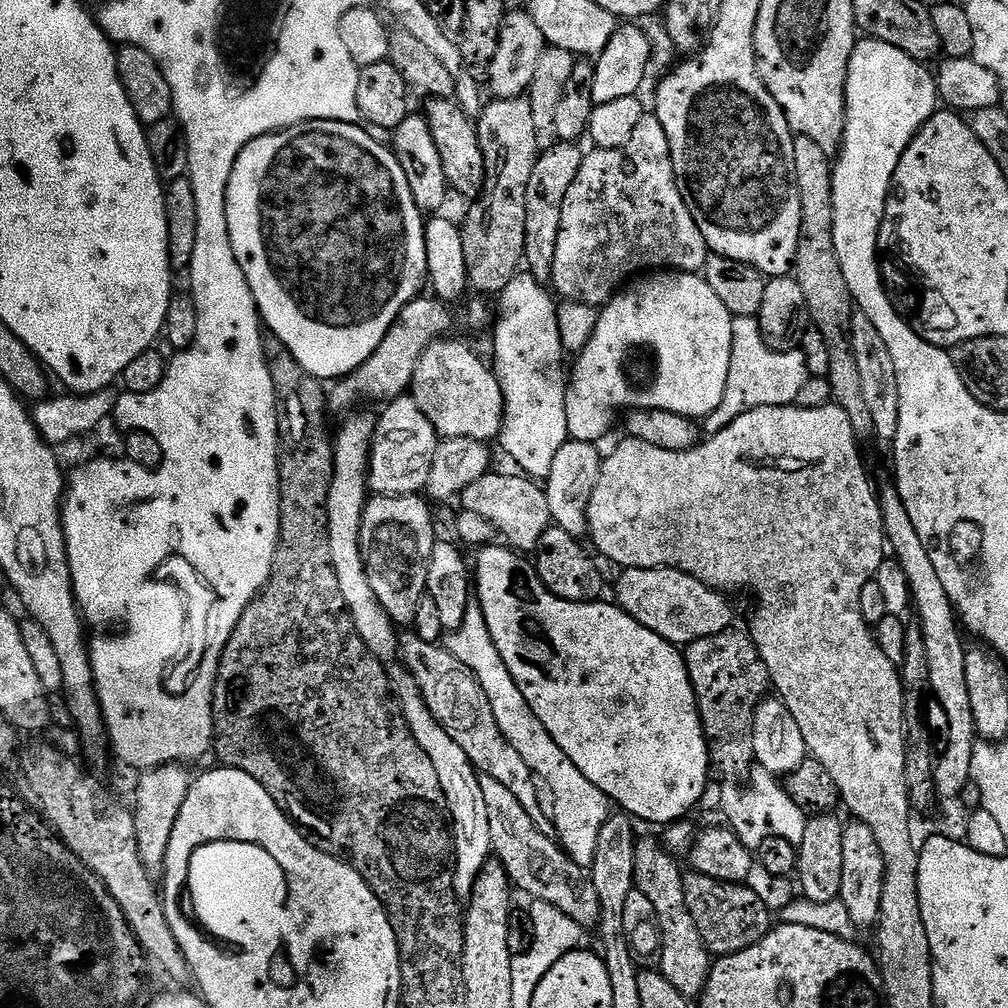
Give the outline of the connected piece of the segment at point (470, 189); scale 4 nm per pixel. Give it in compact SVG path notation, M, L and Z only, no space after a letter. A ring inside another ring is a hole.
M442 96L433 97L424 110L431 133L434 134L435 144L442 155L443 172L449 187L456 193L462 194L469 200L476 200L487 187L486 170L488 171L487 157L483 145L480 143L479 129L471 115L460 107L453 99Z

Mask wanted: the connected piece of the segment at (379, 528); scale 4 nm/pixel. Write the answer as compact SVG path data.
M373 495L364 507L360 542L364 550L366 571L370 582L376 585L376 597L393 624L415 625L418 606L428 591L430 562L438 539L436 524L432 521L429 501L415 496Z

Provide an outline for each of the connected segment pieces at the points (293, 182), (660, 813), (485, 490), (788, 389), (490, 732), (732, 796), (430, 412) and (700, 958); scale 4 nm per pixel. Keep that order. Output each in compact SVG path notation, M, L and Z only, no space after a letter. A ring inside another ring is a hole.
M311 120L309 124L298 124L294 128L270 132L267 136L259 136L250 141L240 151L228 179L226 218L230 226L230 242L246 274L246 284L254 294L263 327L284 343L281 344L283 351L293 356L302 370L306 370L311 376L317 376L322 382L335 382L341 376L349 376L358 371L372 357L374 350L382 346L382 338L386 338L404 307L421 295L429 283L425 213L416 205L410 182L406 178L406 170L402 170L395 151L389 145L387 148L386 145L379 144L371 134L373 135L367 127L360 124L347 124L337 120Z
M503 546L481 547L475 554L474 560L474 590L478 595L478 606L483 609L486 624L490 630L494 644L498 646L498 652L502 654L502 660L506 662L506 668L514 678L518 690L522 690L522 696L530 706L530 710L542 722L542 726L554 738L554 742L602 790L613 805L619 806L628 816L637 821L645 820L648 824L660 824L667 826L678 820L683 820L689 814L688 811L699 802L708 788L708 768L710 769L710 753L708 750L708 737L704 734L703 722L700 720L700 707L696 704L696 691L692 685L688 667L684 661L684 653L677 645L666 642L654 630L646 630L642 622L630 618L615 603L593 602L590 604L575 604L569 600L558 598L542 582L542 578L536 573L533 561L517 554L511 547Z
M489 470L478 482L466 486L466 490L461 492L458 497L459 507L466 511L474 511L477 514L482 514L482 517L494 524L499 535L503 537L504 540L505 538L509 540L505 541L507 541L517 553L535 553L536 547L540 544L540 539L546 534L546 530L553 527L548 493L539 483L537 483L537 481L523 474L507 476L504 472L496 471L497 470Z
M738 316L732 321L732 357L726 394L720 405L706 417L709 429L725 428L730 422L758 406L795 405L802 386L810 379L807 358L800 350L777 350L762 338L759 319L755 316Z
M409 634L405 640L403 637L402 656L408 659L407 667L415 676L428 709L434 714L442 730L446 730L446 734L450 734L450 738L454 738L454 742L458 742L458 746L466 750L466 758L470 758L477 773L502 782L502 786L506 786L506 790L510 790L510 794L514 794L514 798L522 802L522 810L530 814L538 830L555 837L555 821L541 811L541 803L538 801L537 791L534 790L536 773L530 770L530 766L526 766L522 754L518 754L518 750L514 750L514 746L510 746L510 742L502 734L498 718L494 718L490 698L482 682L478 682L474 670L458 662L458 658L454 658L447 647L426 642L415 634Z
M756 766L751 769L752 781L744 789L728 784L720 796L724 816L732 831L737 832L747 848L755 849L764 839L784 838L797 846L802 842L809 817L793 802L787 787L765 768Z
M441 338L434 341L426 354L422 354L422 362L418 362L418 370L414 370L410 395L436 427L436 435L453 440L454 438L474 438L492 442L499 437L504 427L504 394L500 383L496 380L495 371L480 361L480 356L468 344L453 338Z
M637 839L635 887L642 894L646 894L646 898L650 898L664 935L658 957L659 971L678 992L692 1000L703 993L714 957L708 951L702 934L698 934L698 926L694 926L690 906L686 906L685 873L680 872L680 864L681 861L673 856L659 839Z

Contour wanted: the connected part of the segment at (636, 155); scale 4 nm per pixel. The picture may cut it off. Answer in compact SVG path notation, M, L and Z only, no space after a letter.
M648 114L624 148L596 148L585 155L578 178L574 178L562 206L550 282L565 301L603 306L637 274L653 270L699 273L709 255L706 238L677 177L666 130L662 130L655 114Z

